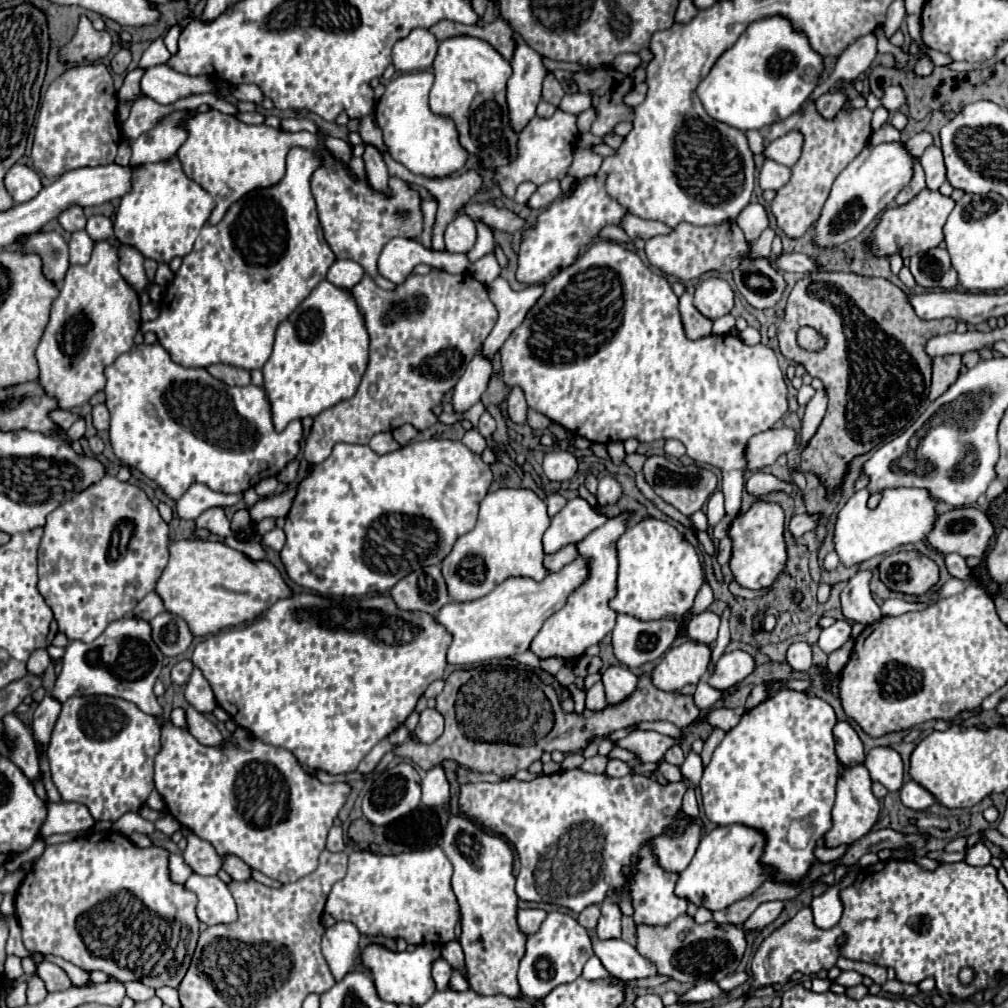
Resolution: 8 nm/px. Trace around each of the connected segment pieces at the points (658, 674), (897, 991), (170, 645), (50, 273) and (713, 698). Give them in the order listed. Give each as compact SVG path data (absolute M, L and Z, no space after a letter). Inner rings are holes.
M685 641L667 651L663 661L653 669L651 679L663 691L679 691L689 683L705 677L711 663L711 647L697 641Z
M887 981L883 985L883 991L891 993L891 995L915 995L915 993L919 993L917 985L909 985L909 983L901 983L901 981Z
M163 611L155 619L151 619L151 627L153 627L153 641L167 657L181 655L193 641L193 633L187 621L169 611Z
M37 231L27 237L17 239L25 253L37 253L43 261L43 275L53 283L59 285L69 269L69 253L67 241L55 231Z
M699 681L697 691L695 691L693 697L695 697L695 705L697 705L701 711L705 711L705 709L711 709L711 707L723 697L723 691L711 687L707 681Z

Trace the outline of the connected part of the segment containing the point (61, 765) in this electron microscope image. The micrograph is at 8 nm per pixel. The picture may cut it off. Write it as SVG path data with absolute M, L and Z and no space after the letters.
M71 697L63 703L61 715L51 733L47 757L51 763L53 783L63 801L83 803L95 821L117 821L129 811L139 811L147 795L153 791L153 759L159 751L159 721L157 717L141 711L135 703L109 697Z

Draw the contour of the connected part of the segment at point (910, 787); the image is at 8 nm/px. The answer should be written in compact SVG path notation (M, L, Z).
M909 781L901 787L901 801L905 807L913 811L921 811L921 809L931 807L935 803L935 797L927 789L923 789L919 783Z

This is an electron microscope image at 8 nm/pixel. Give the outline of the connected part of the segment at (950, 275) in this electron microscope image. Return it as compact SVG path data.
M943 247L929 249L911 257L909 265L917 285L927 289L953 289L957 285L957 273L951 267L949 253Z

